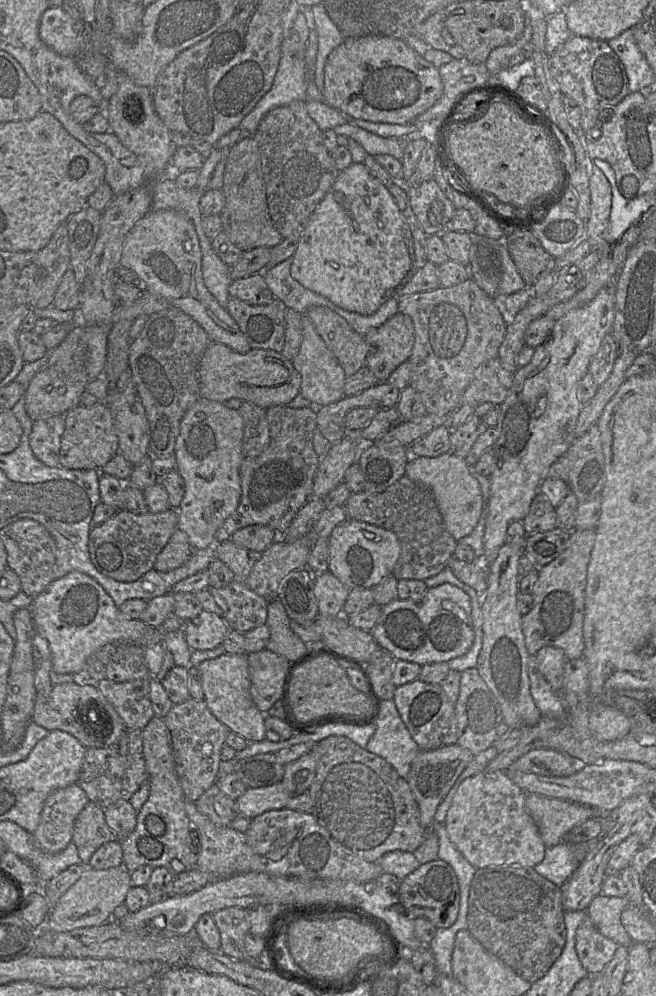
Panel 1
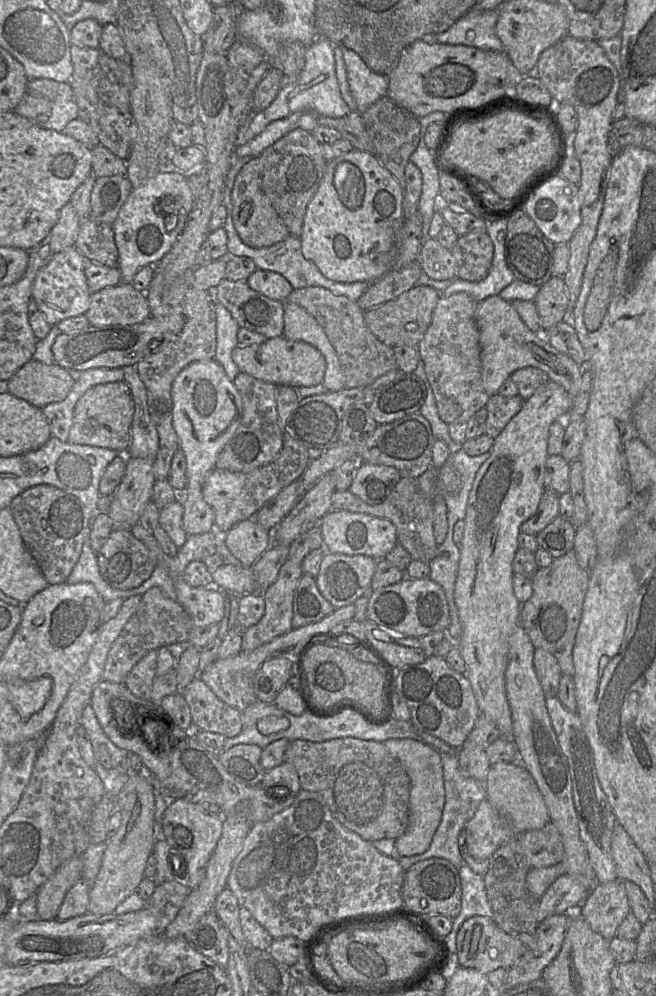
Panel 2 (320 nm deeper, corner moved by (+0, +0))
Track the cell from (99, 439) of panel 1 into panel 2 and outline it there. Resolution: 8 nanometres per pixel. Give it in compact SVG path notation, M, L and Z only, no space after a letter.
M124 381L95 385L77 401L68 442L79 445L109 448L124 454L131 441L131 423L134 402L130 389Z

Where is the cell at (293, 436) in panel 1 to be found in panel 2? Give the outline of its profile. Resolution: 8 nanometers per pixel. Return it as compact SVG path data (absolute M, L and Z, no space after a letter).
M286 385L278 386L276 403L283 433L283 447L274 461L248 472L231 472L216 466L206 477L202 488L203 498L213 508L215 524L221 531L227 532L237 523L253 518L258 510L282 489L298 480L308 467L311 461L308 449L296 441L286 429L288 418L296 409L299 400L295 388Z

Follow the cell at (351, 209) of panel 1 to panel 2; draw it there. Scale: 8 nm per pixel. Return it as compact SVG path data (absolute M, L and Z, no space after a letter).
M352 149L327 162L320 185L307 205L300 235L301 251L332 281L372 283L395 266L404 220L403 190L398 181L372 153Z

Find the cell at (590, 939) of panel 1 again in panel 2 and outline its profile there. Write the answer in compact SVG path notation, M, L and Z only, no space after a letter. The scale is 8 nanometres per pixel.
M617 878L611 882L595 884L577 914L594 932L611 941L630 911L625 881Z

